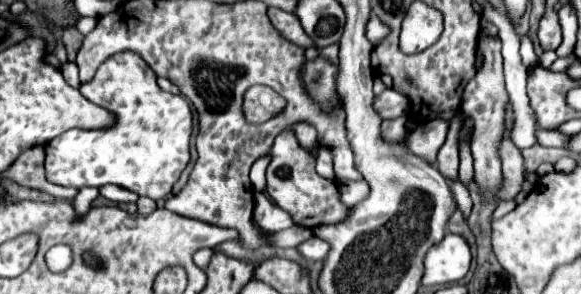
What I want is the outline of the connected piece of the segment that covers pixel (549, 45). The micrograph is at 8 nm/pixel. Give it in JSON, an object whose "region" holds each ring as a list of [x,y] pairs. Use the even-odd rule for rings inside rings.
{"region":[[[541,22],[539,24],[539,42],[543,50],[557,50],[561,44],[561,26],[559,22]]]}

